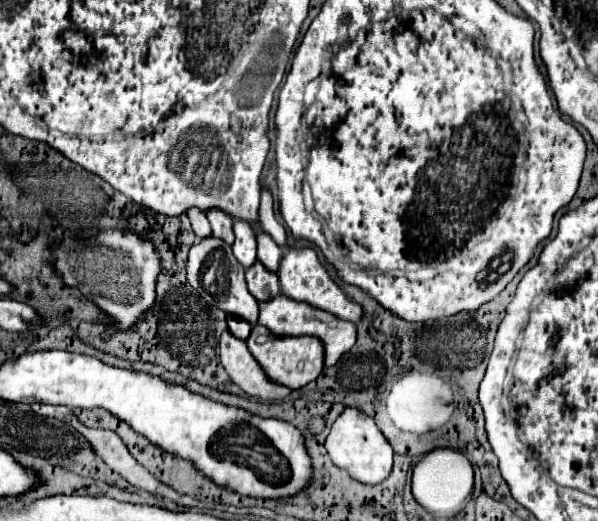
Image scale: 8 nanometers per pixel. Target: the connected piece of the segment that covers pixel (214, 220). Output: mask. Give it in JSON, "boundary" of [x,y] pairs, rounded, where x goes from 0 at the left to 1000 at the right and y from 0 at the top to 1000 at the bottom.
{"boundary":[[[348,401],[348,405],[344,405],[344,417],[348,417],[351,432],[355,432],[358,455],[368,455],[371,463],[378,463],[378,466],[388,470],[388,463],[391,463],[388,420],[385,420],[375,405],[368,405],[368,401]]]}

